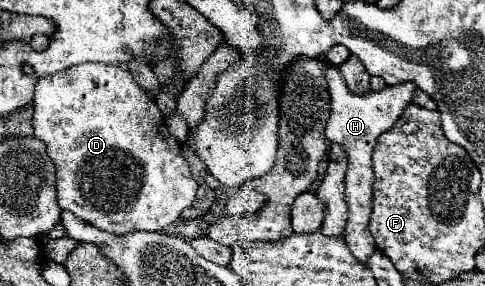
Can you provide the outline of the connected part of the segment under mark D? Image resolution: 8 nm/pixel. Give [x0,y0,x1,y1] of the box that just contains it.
[34,63,196,233]

